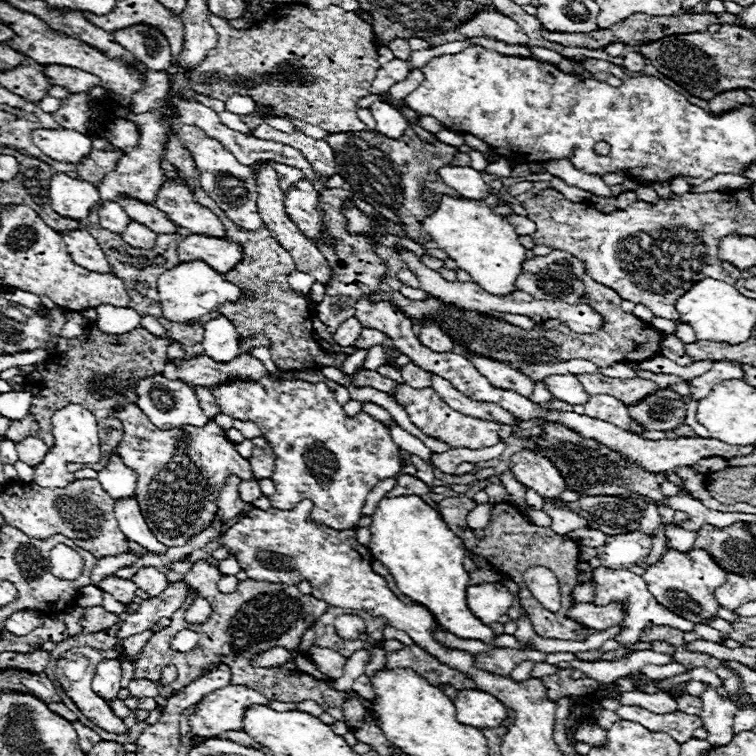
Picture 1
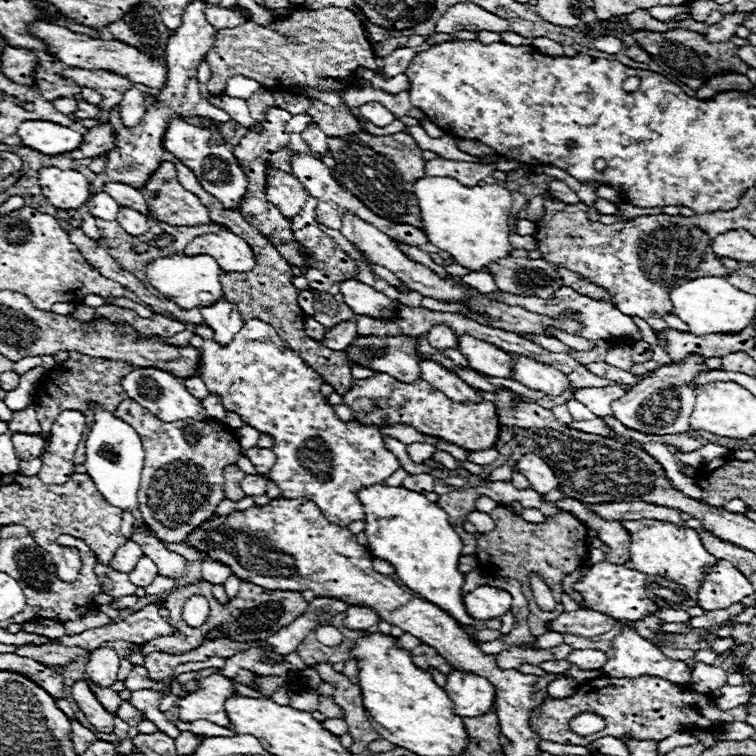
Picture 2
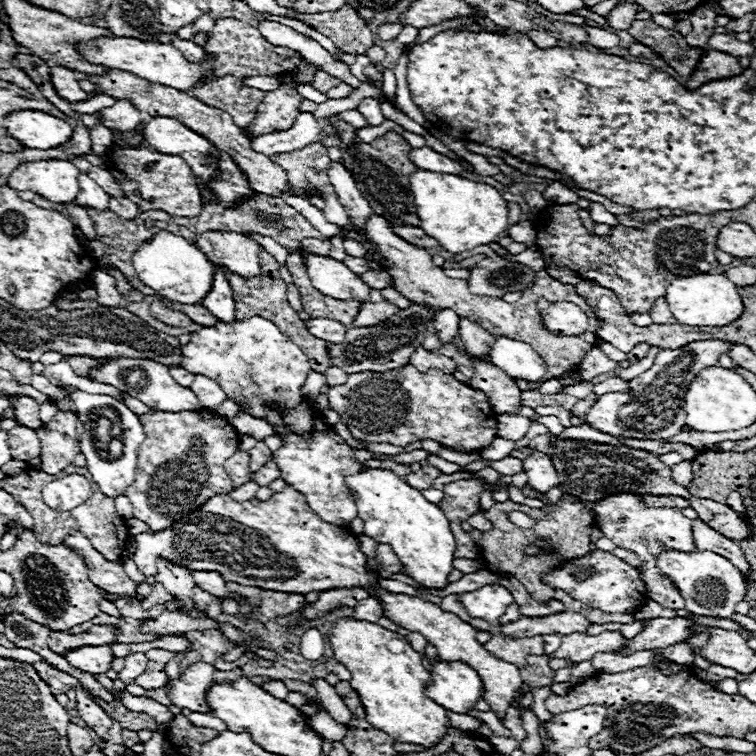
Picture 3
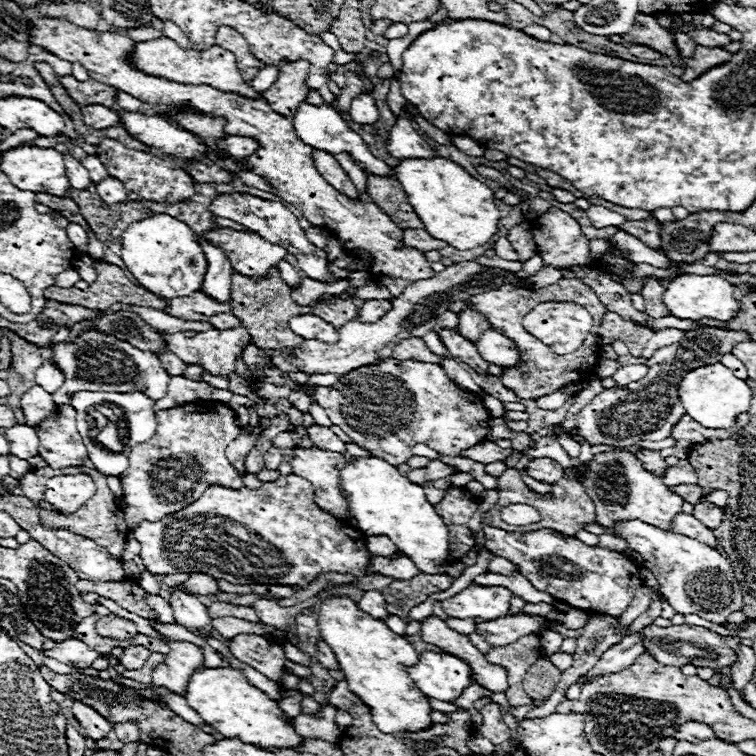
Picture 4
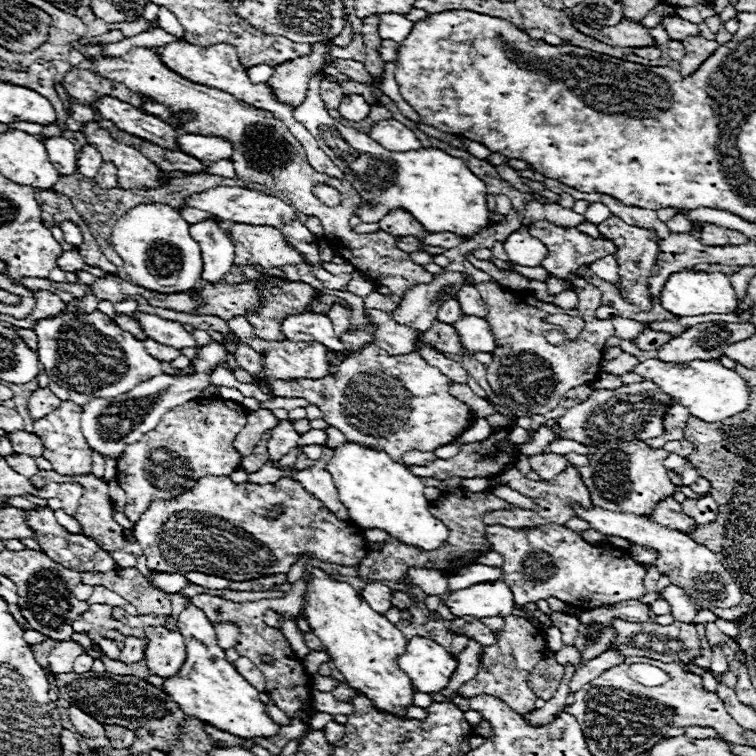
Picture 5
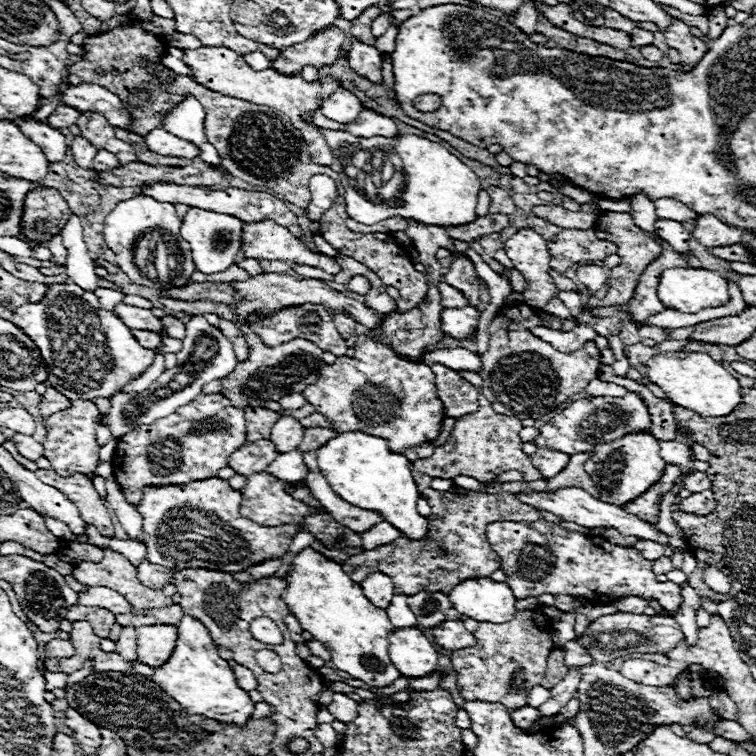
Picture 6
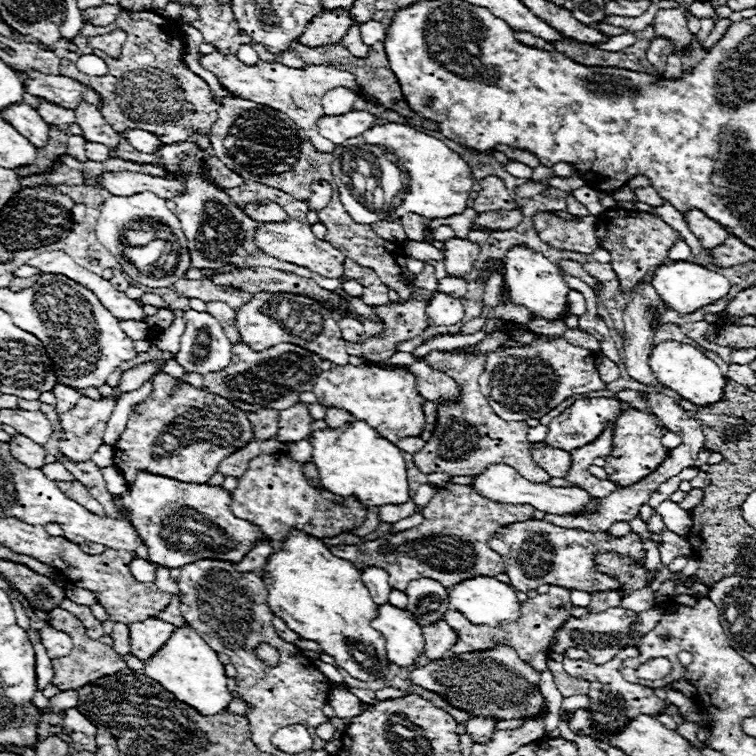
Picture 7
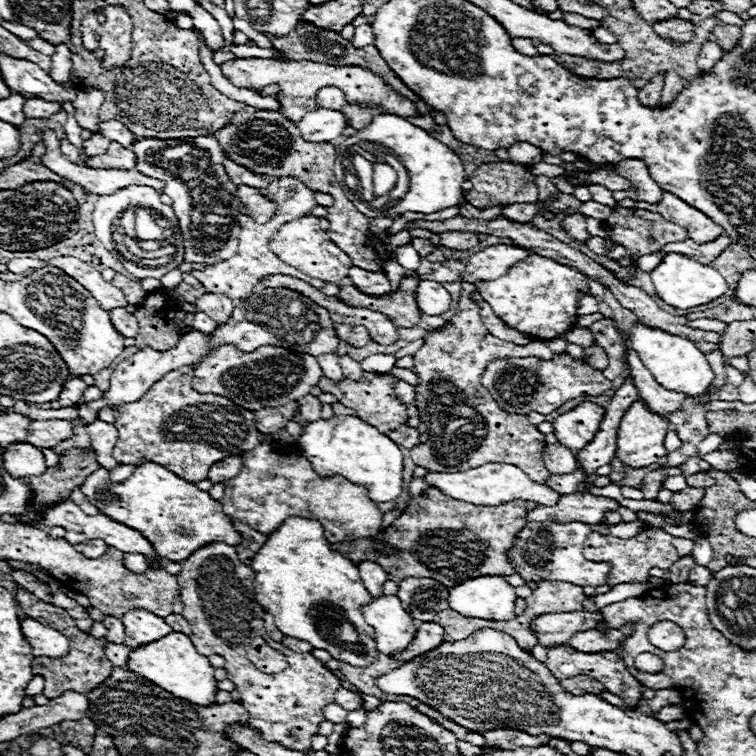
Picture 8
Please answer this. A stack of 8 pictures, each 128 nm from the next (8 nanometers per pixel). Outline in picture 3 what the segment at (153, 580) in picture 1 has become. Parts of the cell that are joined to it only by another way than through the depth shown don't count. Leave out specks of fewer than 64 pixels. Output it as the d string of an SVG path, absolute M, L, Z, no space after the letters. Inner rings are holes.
M284 488L282 492L272 494L266 502L260 502L256 498L234 502L224 494L216 494L200 510L190 514L188 518L182 518L172 528L162 532L146 532L134 536L134 540L138 542L134 562L144 576L156 576L156 556L160 554L170 562L186 566L190 570L216 570L228 582L274 592L308 594L326 592L332 588L370 588L378 580L378 574L366 570L366 554L360 552L360 542L350 532L350 528L324 522L294 488ZM380 586L380 604L384 604L384 616L390 618L392 622L396 622L398 626L410 630L410 632L418 632L422 634L430 644L434 644L438 648L438 656L442 660L460 660L472 668L476 668L476 672L480 672L480 680L484 680L484 700L490 704L492 712L504 720L506 718L506 710L516 702L516 694L526 694L526 686L522 682L520 670L514 664L508 664L504 660L496 660L494 656L490 656L484 646L476 640L476 630L462 622L458 616L434 606L432 602L426 602L418 596L408 596L408 594L394 594L388 592Z

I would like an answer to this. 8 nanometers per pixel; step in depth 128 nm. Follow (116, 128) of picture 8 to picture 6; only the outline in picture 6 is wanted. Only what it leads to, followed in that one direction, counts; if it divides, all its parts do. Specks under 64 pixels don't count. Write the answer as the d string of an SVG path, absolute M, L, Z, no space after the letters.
M156 128L156 130L148 132L144 138L146 138L148 148L162 156L184 156L188 160L194 160L200 154L196 144L182 140L170 132L166 132L164 128Z

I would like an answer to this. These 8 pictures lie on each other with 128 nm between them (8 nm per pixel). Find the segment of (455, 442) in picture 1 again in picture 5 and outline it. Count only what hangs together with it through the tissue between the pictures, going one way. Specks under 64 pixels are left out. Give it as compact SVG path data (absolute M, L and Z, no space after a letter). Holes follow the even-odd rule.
M238 344L236 346L236 362L242 370L248 370L250 374L262 374L264 368L264 360L258 352L254 352L252 348L248 348L248 344ZM374 344L366 346L360 354L348 356L338 366L334 376L330 374L318 380L272 380L270 386L276 396L306 398L310 404L318 406L324 414L324 420L330 422L336 430L340 430L348 440L368 444L368 448L380 448L388 452L392 460L402 460L402 456L410 450L434 452L436 448L448 446L458 436L462 436L476 420L468 404L450 394L450 380L438 368L430 366L420 354L412 352L404 356L390 356Z

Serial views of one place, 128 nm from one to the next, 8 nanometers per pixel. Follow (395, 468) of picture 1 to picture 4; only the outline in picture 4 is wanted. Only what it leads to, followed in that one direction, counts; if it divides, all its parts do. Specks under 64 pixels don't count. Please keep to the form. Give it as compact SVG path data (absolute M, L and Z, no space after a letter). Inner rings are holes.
M244 326L230 328L230 330L216 330L216 328L212 328L208 332L198 332L192 338L186 338L182 332L176 332L176 334L162 332L162 336L164 336L166 344L168 344L168 350L176 352L176 356L180 356L180 360L184 360L184 364L198 364L208 374L224 376L224 378L228 378L230 374L236 372L236 358L240 358L244 348L248 344L252 344L252 336L250 336L250 332ZM296 448L292 456L292 474L306 478L314 486L316 504L336 520L348 520L348 500L340 496L340 468L344 468L344 456L320 448Z

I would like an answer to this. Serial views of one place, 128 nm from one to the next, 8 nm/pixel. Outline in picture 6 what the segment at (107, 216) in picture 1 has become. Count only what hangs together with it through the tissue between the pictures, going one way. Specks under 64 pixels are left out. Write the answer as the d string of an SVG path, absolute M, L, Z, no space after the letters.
M20 118L20 120L16 120L16 124L20 126L20 130L28 138L32 138L36 144L40 144L42 152L46 154L46 158L52 164L62 162L66 158L68 142L66 142L66 136L58 128L52 128L48 124L40 124L34 118Z

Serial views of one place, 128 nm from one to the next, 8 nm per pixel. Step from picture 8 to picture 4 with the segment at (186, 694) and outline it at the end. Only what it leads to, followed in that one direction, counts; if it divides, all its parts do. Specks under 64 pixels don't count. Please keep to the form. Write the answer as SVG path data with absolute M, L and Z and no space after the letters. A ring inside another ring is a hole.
M172 586L172 594L168 602L174 610L174 618L178 624L192 630L210 632L208 628L210 616L206 612L206 606L202 606L202 602L194 594L186 592L182 586ZM202 668L192 674L186 702L200 718L222 732L226 738L240 738L262 748L296 750L304 738L292 728L288 716L280 710L276 700L270 700L262 690L252 686L242 670L236 668Z

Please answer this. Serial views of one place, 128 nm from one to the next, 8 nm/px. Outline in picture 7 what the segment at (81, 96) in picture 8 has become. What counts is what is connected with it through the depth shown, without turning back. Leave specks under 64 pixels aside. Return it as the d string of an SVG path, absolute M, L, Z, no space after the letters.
M78 104L74 112L76 112L76 124L82 128L84 138L88 142L104 144L110 150L120 144L122 136L110 128L110 124L104 120L104 116L100 114L100 110L96 106L92 106L92 104Z

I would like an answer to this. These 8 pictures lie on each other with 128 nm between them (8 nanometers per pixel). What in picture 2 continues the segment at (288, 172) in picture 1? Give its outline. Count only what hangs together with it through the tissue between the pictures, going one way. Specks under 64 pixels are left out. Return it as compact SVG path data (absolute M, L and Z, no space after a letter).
M284 148L284 150L276 152L276 154L272 154L272 164L276 164L276 168L280 168L282 172L292 172L292 168L288 164L288 158L290 158L290 150Z

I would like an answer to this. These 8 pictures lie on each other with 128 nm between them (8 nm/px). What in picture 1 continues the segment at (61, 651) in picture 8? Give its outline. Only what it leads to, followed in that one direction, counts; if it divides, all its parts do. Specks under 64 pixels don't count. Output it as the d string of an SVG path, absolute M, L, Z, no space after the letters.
M102 660L96 666L96 676L92 680L92 688L98 696L104 696L106 700L118 698L118 690L122 680L122 668L118 660Z

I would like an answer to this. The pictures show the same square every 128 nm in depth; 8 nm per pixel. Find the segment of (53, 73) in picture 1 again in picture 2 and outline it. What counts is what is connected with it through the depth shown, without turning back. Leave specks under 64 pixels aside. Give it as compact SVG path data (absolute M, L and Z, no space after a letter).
M66 68L60 72L66 80L76 82L80 88L92 88L102 94L102 100L110 106L118 104L122 100L122 94L130 90L134 84L114 72L106 70L84 70L84 68Z

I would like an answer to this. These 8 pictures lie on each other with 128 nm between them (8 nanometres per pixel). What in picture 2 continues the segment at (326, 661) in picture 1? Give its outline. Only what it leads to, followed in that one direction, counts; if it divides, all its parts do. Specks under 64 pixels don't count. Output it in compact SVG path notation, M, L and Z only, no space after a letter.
M328 662L316 664L314 670L320 674L320 678L324 682L330 682L336 686L336 692L332 698L342 708L344 720L348 724L348 734L354 738L354 746L350 748L350 752L370 754L364 746L368 742L380 738L380 734L372 728L372 724L366 716L366 708L362 704L362 690L358 686L354 686L342 672L336 672L334 666Z

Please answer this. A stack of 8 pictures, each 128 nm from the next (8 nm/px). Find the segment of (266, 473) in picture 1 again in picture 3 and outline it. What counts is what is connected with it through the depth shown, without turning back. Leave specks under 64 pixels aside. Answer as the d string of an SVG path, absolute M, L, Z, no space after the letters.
M258 442L258 444L250 450L250 470L252 470L252 472L260 470L260 468L268 462L270 456L272 456L272 450L270 450L264 442Z

